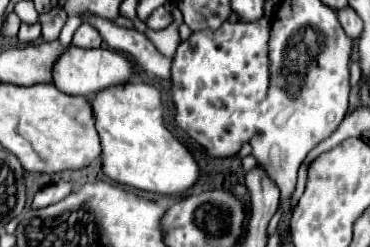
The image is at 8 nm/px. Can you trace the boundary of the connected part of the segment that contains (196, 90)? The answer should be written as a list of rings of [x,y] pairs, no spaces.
[[[259,19],[259,23],[223,23],[217,31],[193,31],[189,41],[181,41],[173,57],[173,103],[177,107],[177,125],[185,129],[191,139],[201,143],[211,157],[231,157],[235,155],[245,141],[259,131],[257,123],[251,119],[253,113],[261,107],[269,87],[267,71],[267,41],[269,41],[271,21]]]

